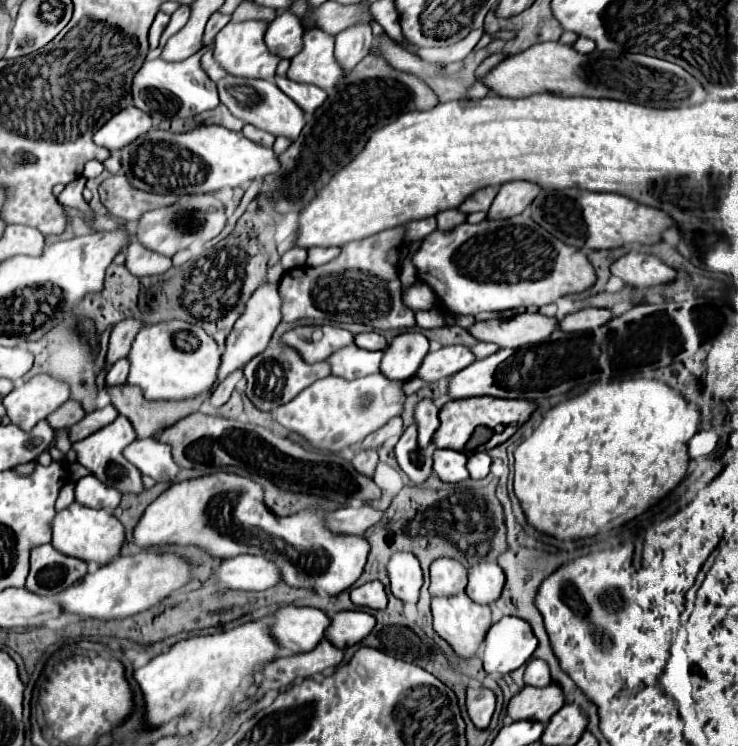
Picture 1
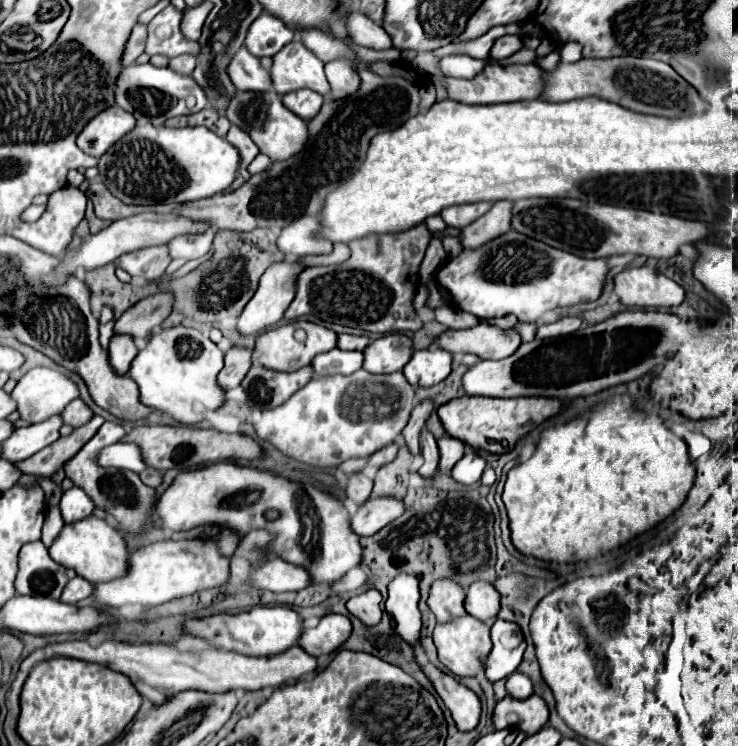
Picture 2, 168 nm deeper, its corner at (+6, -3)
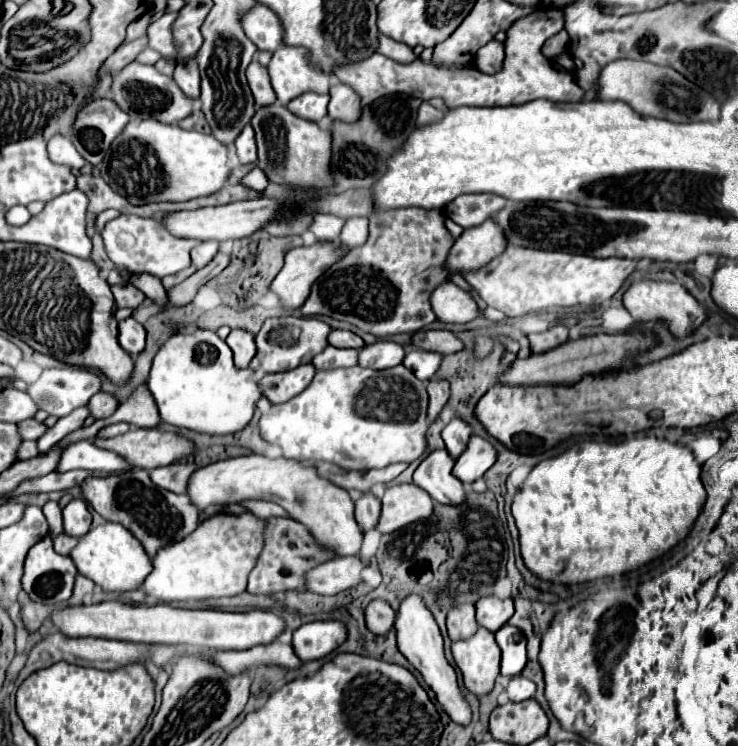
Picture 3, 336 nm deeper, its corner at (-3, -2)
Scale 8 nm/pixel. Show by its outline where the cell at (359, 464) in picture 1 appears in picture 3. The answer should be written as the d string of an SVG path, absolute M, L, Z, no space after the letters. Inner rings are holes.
M361 495L361 499L357 499L355 521L363 533L371 531L377 525L379 511L381 511L381 501L375 499L373 495Z

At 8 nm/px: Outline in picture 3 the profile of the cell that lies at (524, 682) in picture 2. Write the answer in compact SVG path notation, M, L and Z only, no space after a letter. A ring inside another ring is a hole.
M517 675L511 679L511 683L507 685L507 697L509 701L513 703L519 703L519 701L525 701L525 699L531 699L533 693L535 693L535 683L531 683L529 679Z

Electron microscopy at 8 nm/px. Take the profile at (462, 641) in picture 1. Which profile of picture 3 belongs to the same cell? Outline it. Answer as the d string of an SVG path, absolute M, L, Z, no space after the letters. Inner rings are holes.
M483 627L465 641L453 643L455 665L463 675L463 685L469 693L481 697L491 693L495 677L499 675L501 649L495 643L495 635Z

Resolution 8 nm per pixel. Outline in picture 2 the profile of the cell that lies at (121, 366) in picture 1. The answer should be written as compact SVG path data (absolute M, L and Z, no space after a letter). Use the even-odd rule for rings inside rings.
M112 336L108 356L110 356L110 366L118 374L126 374L130 368L130 360L138 354L136 344L130 340L130 336Z

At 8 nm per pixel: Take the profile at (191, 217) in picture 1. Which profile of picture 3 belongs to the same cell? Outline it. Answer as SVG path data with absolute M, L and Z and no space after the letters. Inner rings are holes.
M203 241L201 245L197 245L197 247L191 251L193 265L195 265L197 269L205 267L205 265L215 257L217 247L219 247L219 243L217 243L217 241Z

